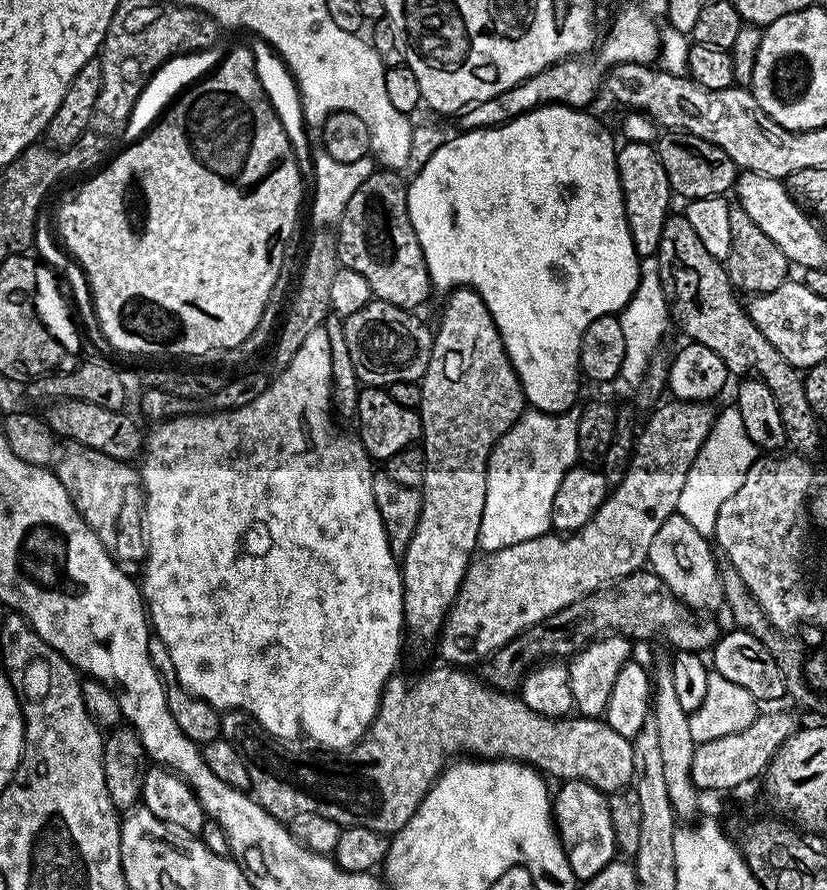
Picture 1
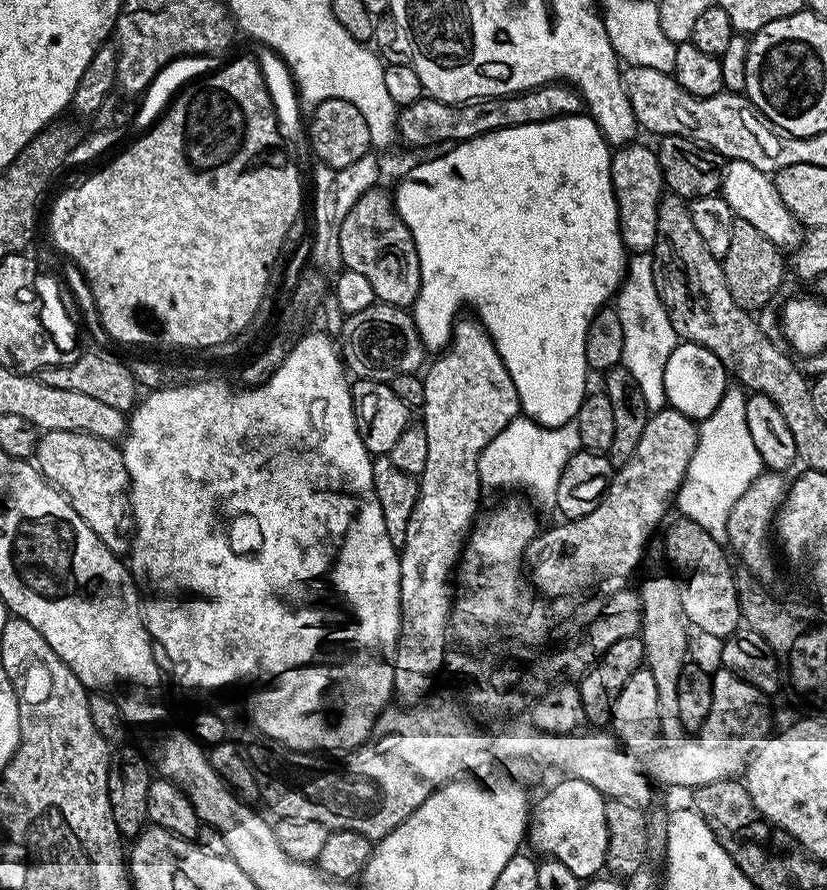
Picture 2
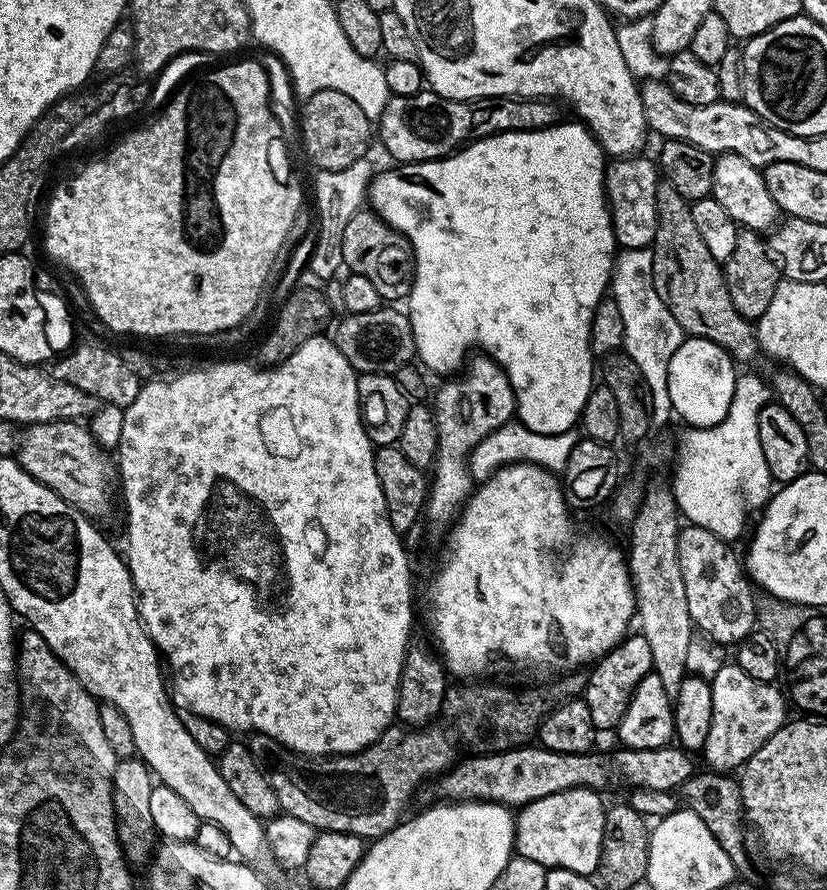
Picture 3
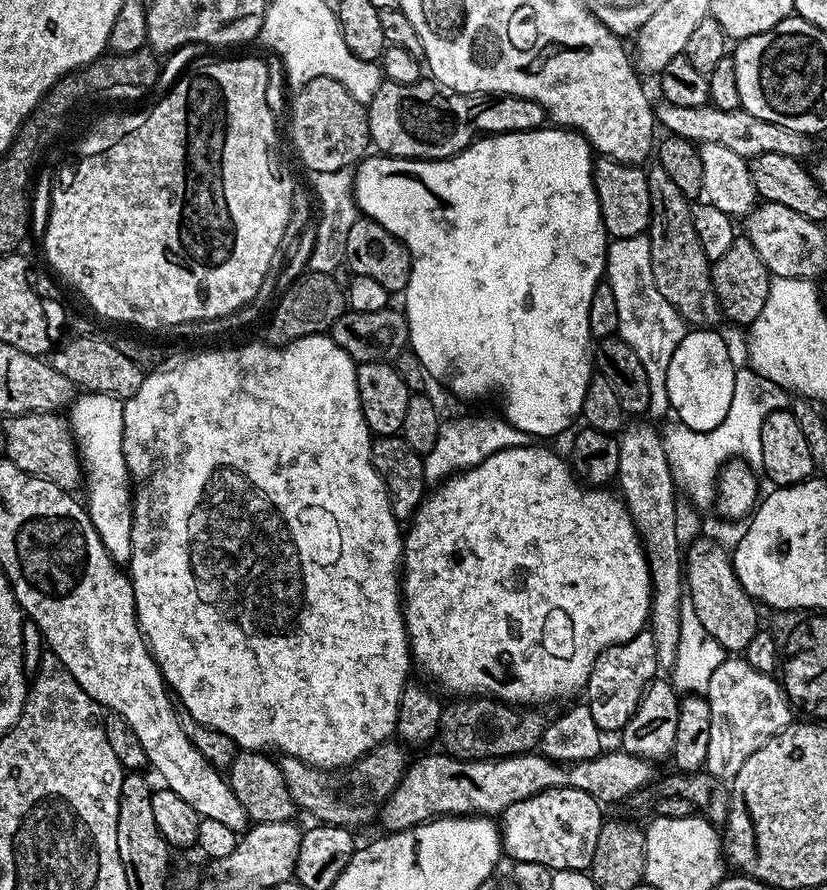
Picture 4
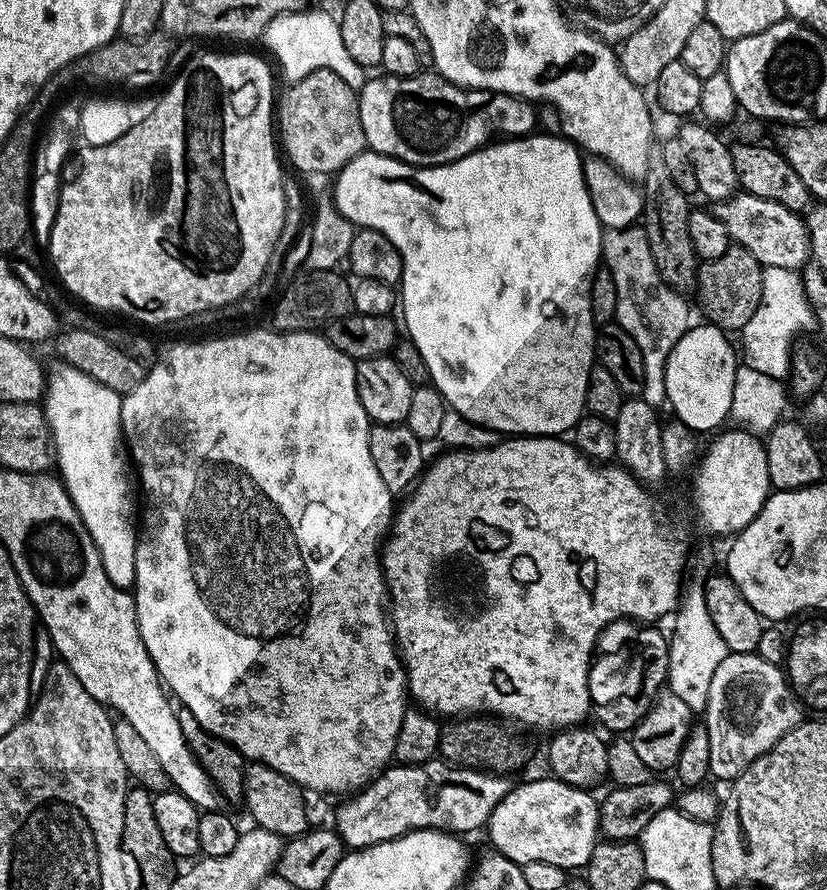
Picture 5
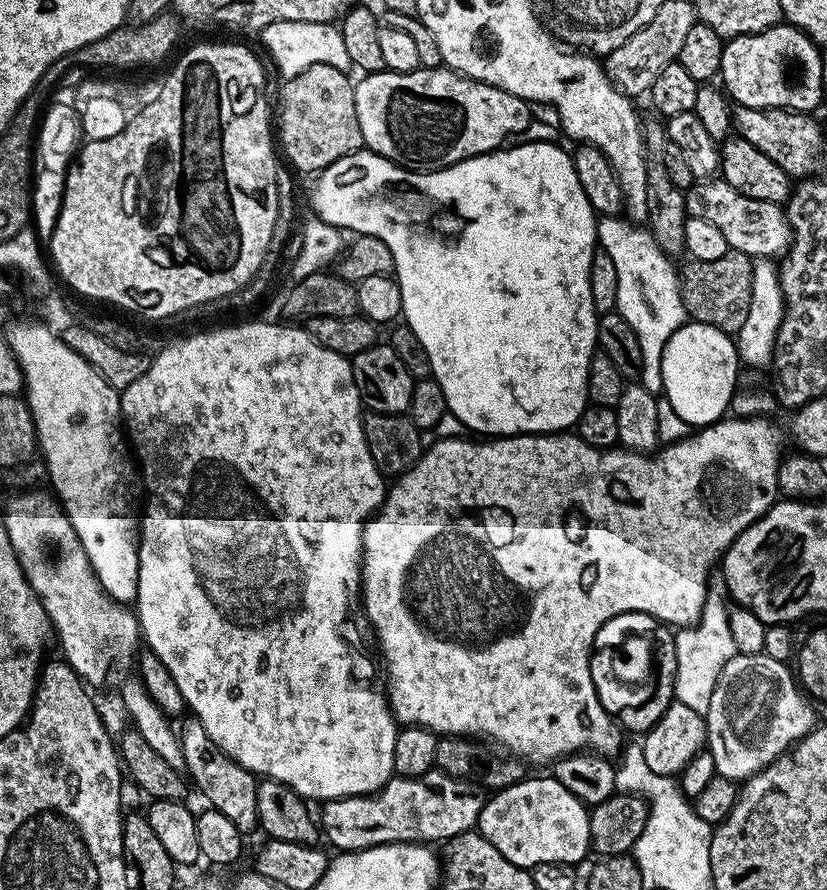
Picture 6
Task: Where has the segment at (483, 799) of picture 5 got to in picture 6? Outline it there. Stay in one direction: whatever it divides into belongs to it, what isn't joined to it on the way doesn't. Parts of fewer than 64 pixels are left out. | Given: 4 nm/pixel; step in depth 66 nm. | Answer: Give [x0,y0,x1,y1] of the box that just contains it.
[318,770,485,852]

